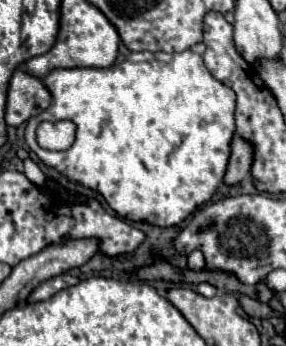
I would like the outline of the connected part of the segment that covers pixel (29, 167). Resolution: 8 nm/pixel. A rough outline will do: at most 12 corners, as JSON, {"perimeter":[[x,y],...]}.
{"perimeter":[[32,159],[23,161],[24,174],[36,185],[46,177]]}

